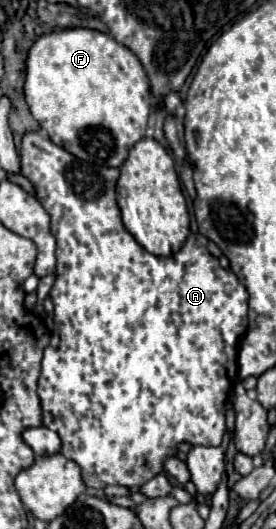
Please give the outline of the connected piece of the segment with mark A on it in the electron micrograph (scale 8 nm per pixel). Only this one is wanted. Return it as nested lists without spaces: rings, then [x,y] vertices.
[[[28,132],[22,138],[20,148],[20,174],[24,174],[36,190],[36,198],[46,208],[46,212],[52,218],[52,234],[56,238],[56,282],[50,290],[50,298],[54,304],[54,332],[52,340],[44,350],[42,358],[42,374],[38,380],[38,396],[42,402],[42,414],[44,414],[44,426],[54,430],[62,438],[62,454],[76,462],[82,468],[84,484],[90,488],[104,488],[108,484],[118,486],[142,486],[150,478],[162,472],[162,462],[170,456],[176,456],[180,442],[192,442],[198,446],[220,446],[222,436],[226,432],[224,412],[226,412],[226,400],[230,398],[236,382],[238,382],[238,342],[244,338],[248,330],[248,294],[246,286],[234,278],[234,272],[228,268],[222,268],[218,258],[214,258],[206,242],[208,238],[202,234],[190,234],[184,242],[182,250],[162,258],[150,254],[146,248],[142,248],[134,236],[124,228],[120,210],[116,204],[116,180],[120,170],[118,168],[92,168],[82,166],[78,158],[74,158],[64,148],[50,142],[40,132]]]

